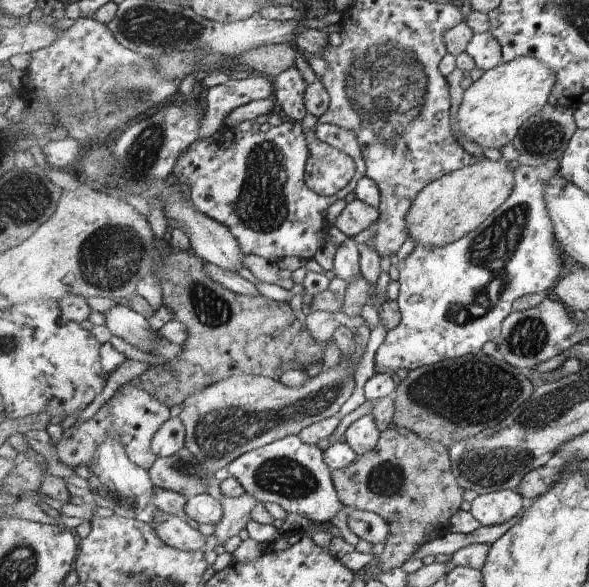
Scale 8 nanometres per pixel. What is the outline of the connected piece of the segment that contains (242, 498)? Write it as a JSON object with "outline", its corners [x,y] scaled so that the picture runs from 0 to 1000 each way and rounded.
{"outline":[[[414,838],[407,845],[382,847],[377,852],[377,882],[374,893],[367,896],[363,908],[370,928],[380,928],[392,915],[404,910],[414,910],[418,896],[428,889],[428,867],[441,852]]]}

